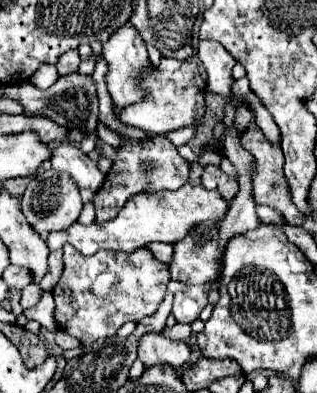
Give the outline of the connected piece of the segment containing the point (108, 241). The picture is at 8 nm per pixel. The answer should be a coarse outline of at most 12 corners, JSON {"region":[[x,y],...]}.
{"region":[[185,184],[131,196],[117,218],[51,232],[85,256],[175,244],[193,224],[223,220],[219,192]]}

